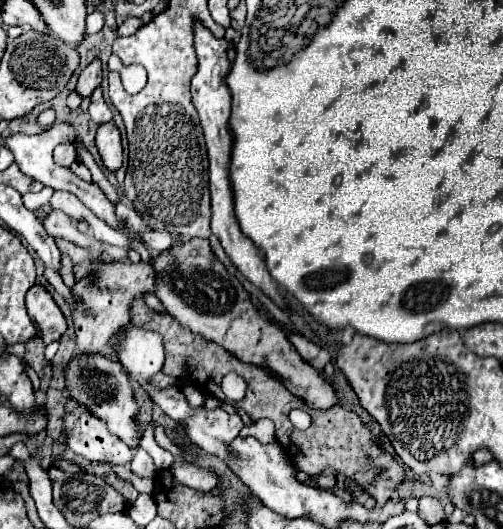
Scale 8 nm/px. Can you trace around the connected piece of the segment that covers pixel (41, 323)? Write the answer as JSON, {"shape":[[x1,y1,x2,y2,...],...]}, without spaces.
{"shape":[[34,285,26,293,26,309,30,319,34,321,34,327,38,329,38,335,46,345,58,341,64,335,66,319,60,307,54,303,52,295,42,285]]}

